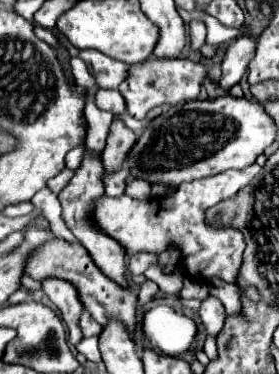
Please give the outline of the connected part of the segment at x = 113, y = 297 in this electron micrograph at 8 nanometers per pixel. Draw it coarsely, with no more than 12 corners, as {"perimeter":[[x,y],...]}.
{"perimeter":[[53,240],[25,270],[75,286],[85,310],[135,330],[137,290],[107,278],[81,244]]}

